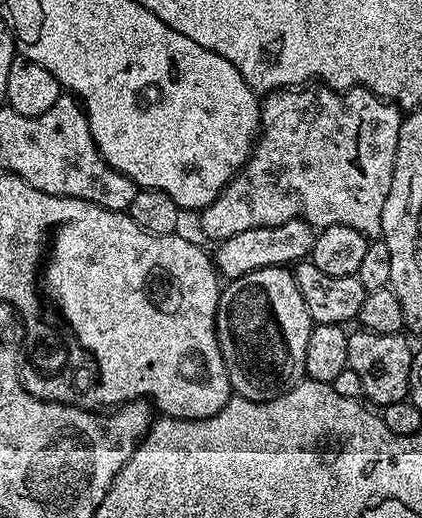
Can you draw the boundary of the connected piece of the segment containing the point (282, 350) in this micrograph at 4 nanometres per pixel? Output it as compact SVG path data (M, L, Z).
M287 266L260 267L260 271L252 271L235 281L226 281L218 294L216 331L231 390L237 396L253 401L271 401L281 393L287 393L306 377L306 352L311 328L304 295L300 295L300 287L296 287L294 274Z

